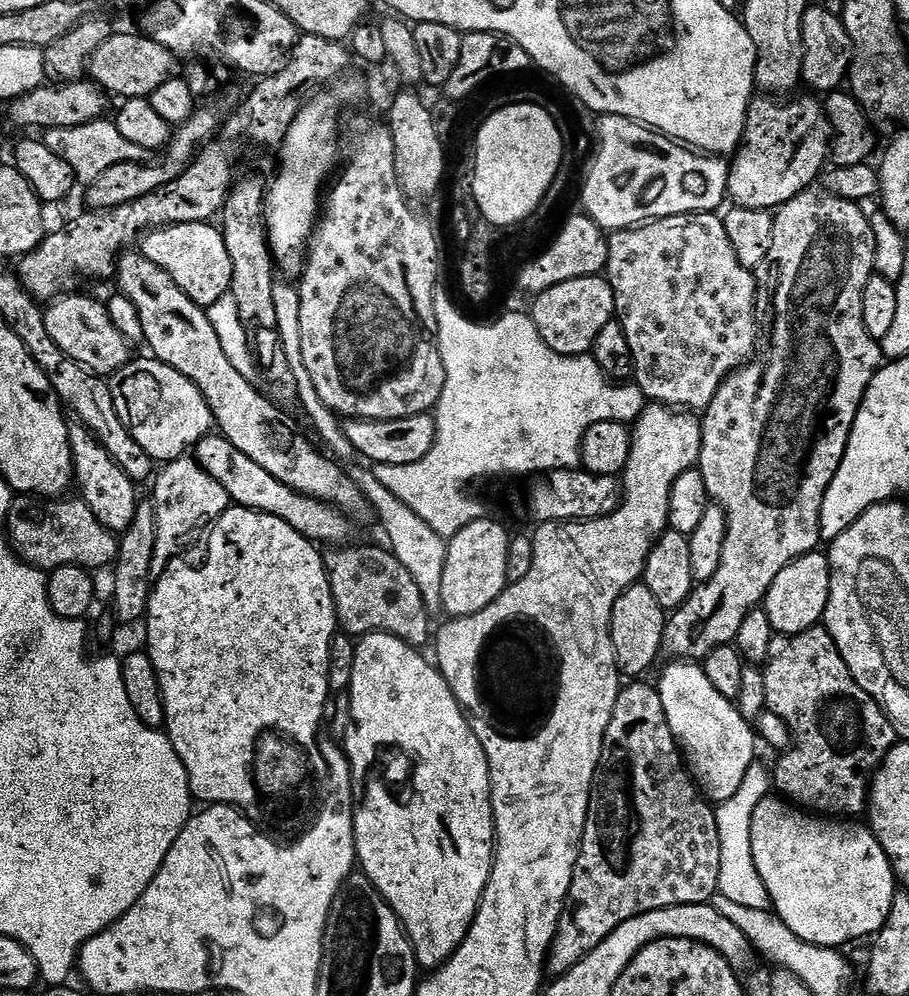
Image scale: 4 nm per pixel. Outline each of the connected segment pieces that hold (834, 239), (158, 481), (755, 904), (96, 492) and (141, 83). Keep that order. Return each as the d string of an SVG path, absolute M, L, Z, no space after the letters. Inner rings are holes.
M809 190L806 192L799 192L793 200L781 204L779 208L775 209L774 212L774 246L770 246L770 254L768 255L768 263L766 265L766 271L768 271L768 276L772 280L780 280L776 284L776 293L772 296L772 308L776 311L776 325L772 328L772 345L769 346L768 352L761 351L758 358L753 358L743 366L736 369L732 375L727 376L724 379L724 384L718 390L718 394L714 396L714 402L710 402L708 408L703 409L702 412L702 450L700 451L700 462L699 470L702 474L702 482L706 482L706 490L708 491L709 497L715 503L721 504L724 508L724 511L728 514L728 533L724 539L724 545L722 546L722 554L720 555L720 561L718 562L718 570L714 570L714 578L709 580L697 583L696 587L692 589L691 594L686 598L686 602L681 606L681 608L675 609L667 617L666 623L664 625L664 646L662 649L663 655L665 657L672 656L668 658L679 658L682 660L687 660L689 662L702 662L710 654L710 650L714 650L718 646L726 646L727 644L733 643L738 634L738 629L742 626L742 621L745 620L746 614L750 610L761 607L763 605L766 594L770 590L770 586L774 582L774 578L778 578L778 574L782 574L782 570L786 570L786 566L790 566L790 562L794 562L798 558L802 558L808 552L815 552L821 547L822 541L820 539L820 511L822 510L822 498L826 494L826 490L830 486L830 482L834 482L834 474L838 474L838 466L842 462L842 458L846 454L846 446L848 445L848 439L850 438L850 430L854 426L854 418L858 414L858 410L862 406L862 398L866 394L866 390L870 386L870 382L874 378L874 374L878 369L882 367L882 344L881 341L875 340L872 335L866 330L866 322L862 322L862 290L866 290L866 282L871 276L874 275L874 266L875 266L875 234L872 233L872 226L869 220L869 213L867 211L863 212L861 205L854 200L847 200L841 196L836 196L834 193L827 190Z
M181 458L178 460L169 460L163 465L164 468L155 473L154 483L151 485L152 493L150 499L154 506L154 514L158 522L158 538L154 538L154 562L152 563L153 577L159 578L166 569L172 565L172 561L183 557L184 551L215 524L217 518L230 507L230 501L226 492L226 486L222 486L222 482L218 482L218 478L214 478L206 472L194 458Z
M752 763L750 770L746 770L746 778L742 778L742 786L738 786L738 790L732 797L726 798L726 802L716 804L714 808L720 843L718 892L719 895L730 898L730 902L738 902L740 906L750 906L752 910L769 910L770 901L766 882L762 882L762 874L758 874L758 866L754 866L754 846L752 845L754 810L758 810L758 802L765 800L774 788L769 765L767 768L760 763Z
M76 422L68 429L68 441L72 451L72 470L75 483L80 484L79 495L94 510L94 518L102 522L111 532L122 534L134 522L134 514L138 503L137 485L124 473L122 466L114 462L96 435L83 424Z
M117 31L98 50L94 50L91 60L88 62L87 75L93 84L104 89L113 97L120 96L124 100L139 100L151 97L162 82L173 79L177 75L176 64L178 58L166 46L154 42L143 34L135 36L132 32Z

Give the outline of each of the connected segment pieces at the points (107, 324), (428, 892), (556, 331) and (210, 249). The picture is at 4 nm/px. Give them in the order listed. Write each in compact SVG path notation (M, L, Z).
M65 294L44 308L46 330L50 330L50 338L54 338L54 342L58 342L58 346L70 354L70 358L82 362L82 366L90 366L90 370L102 377L111 377L111 372L119 373L130 359L128 339L122 330L118 330L118 326L114 326L107 307L101 301L91 295L76 295Z
M371 632L369 636L359 637L354 654L352 686L348 689L353 722L352 728L342 739L342 747L352 767L352 821L359 867L363 875L368 876L370 882L374 882L376 889L384 895L384 900L395 910L396 916L404 925L404 931L407 932L412 949L416 952L417 965L421 969L428 968L424 970L435 970L456 953L480 908L480 900L484 897L492 873L492 861L496 851L496 819L492 817L492 771L488 765L486 750L478 734L474 734L472 724L446 678L440 673L439 667L429 657L428 661L424 654L423 651L413 648L411 644L388 632Z
M603 275L574 278L570 282L562 282L553 288L539 293L530 309L530 315L538 334L554 350L563 356L589 355L598 338L602 334L602 326L613 323L616 316L616 299L614 290Z
M212 222L167 224L165 228L151 229L138 244L138 251L143 256L150 258L154 266L162 266L177 286L205 310L232 290L230 253L226 251L223 231L214 225Z

